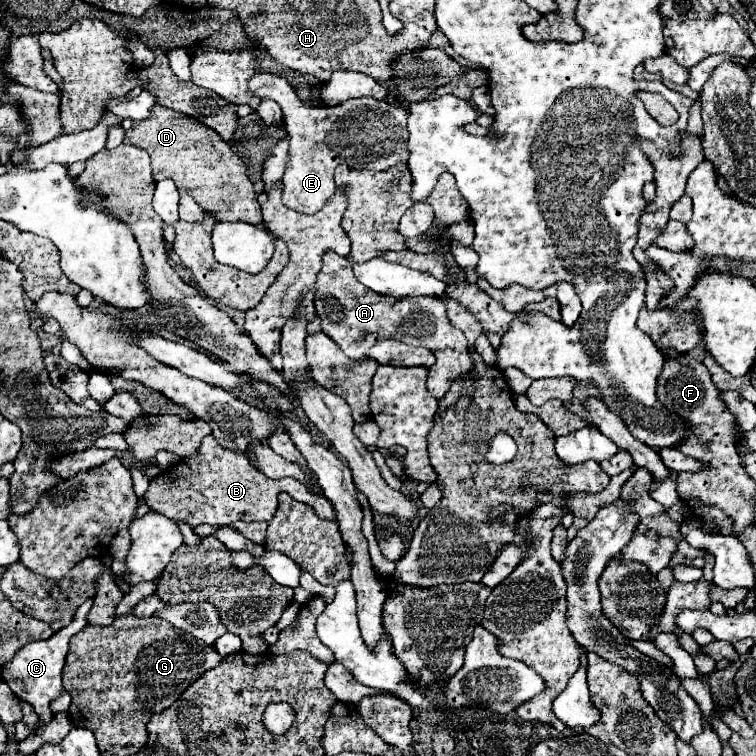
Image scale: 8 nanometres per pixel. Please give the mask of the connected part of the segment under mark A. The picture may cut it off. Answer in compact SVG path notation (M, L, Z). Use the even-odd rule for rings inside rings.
M335 252L323 256L323 268L315 282L315 310L321 318L323 332L333 338L349 358L361 358L379 340L395 338L411 346L429 348L437 362L429 368L427 388L439 400L447 394L451 382L459 372L471 370L469 342L461 330L457 330L445 312L445 304L437 296L407 296L393 298L377 294L363 284L353 274L351 262Z

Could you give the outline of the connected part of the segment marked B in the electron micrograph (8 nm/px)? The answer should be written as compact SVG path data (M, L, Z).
M209 434L203 438L197 454L181 458L179 464L151 480L145 500L151 510L175 520L185 520L191 526L225 526L235 520L271 520L277 512L279 492L285 492L283 480L267 478L251 466L245 454L223 448L215 436Z

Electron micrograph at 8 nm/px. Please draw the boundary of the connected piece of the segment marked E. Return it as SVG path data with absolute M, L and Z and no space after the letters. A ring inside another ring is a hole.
M257 72L249 78L247 82L249 92L253 92L253 96L257 98L271 98L275 100L281 110L283 110L283 120L285 120L285 128L289 134L289 156L287 156L287 168L283 174L283 204L287 208L293 208L297 212L303 214L315 214L319 208L323 208L323 204L327 202L327 198L331 198L331 194L335 192L335 182L333 182L333 172L339 164L347 164L349 168L369 168L369 170L387 170L397 162L407 162L407 110L401 108L397 102L393 100L377 100L377 98L355 98L355 100L347 100L339 106L317 106L317 108L309 108L305 104L301 104L301 100L295 96L295 90L291 88L291 84L285 78L279 78L275 74L263 74Z

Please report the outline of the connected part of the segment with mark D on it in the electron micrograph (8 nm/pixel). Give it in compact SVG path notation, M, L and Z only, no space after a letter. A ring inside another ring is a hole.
M157 104L155 112L147 120L135 122L133 128L127 130L125 144L147 150L155 180L175 180L179 192L189 192L201 208L215 212L217 220L263 226L261 204L253 182L249 180L245 160L237 156L215 130L207 128L199 120Z

